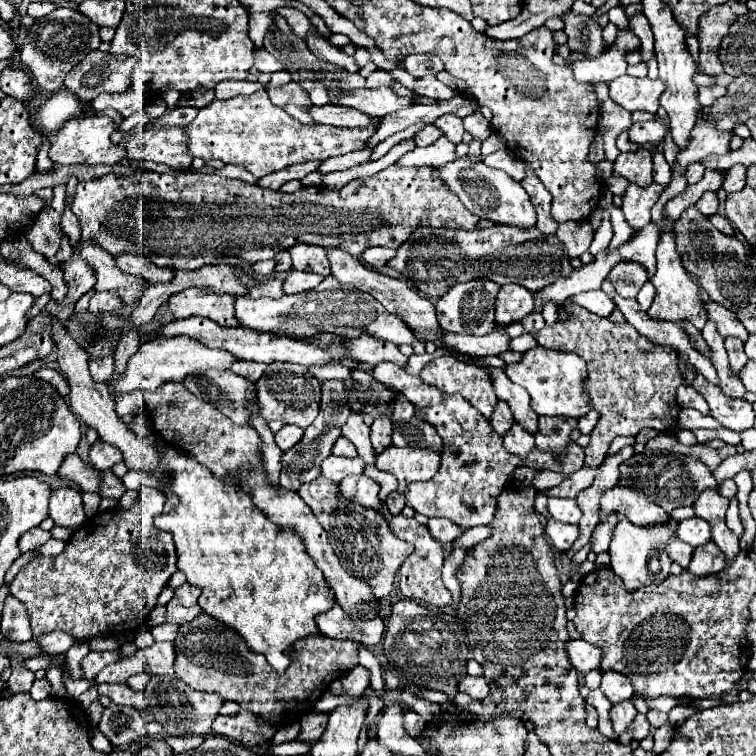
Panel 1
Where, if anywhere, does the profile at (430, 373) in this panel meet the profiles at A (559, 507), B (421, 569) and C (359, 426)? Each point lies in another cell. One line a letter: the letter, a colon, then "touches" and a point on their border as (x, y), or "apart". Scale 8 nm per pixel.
A: apart
B: apart
C: apart

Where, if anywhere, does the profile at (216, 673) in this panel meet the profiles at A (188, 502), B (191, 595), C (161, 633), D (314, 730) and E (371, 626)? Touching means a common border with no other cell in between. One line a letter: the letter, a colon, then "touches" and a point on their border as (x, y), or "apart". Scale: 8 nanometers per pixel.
A: touches (255, 650)
B: touches (192, 619)
C: touches (176, 633)
D: touches (306, 713)
E: touches (339, 639)

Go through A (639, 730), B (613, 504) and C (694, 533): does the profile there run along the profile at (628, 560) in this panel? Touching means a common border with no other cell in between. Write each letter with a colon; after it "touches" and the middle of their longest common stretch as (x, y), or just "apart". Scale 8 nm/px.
A: apart
B: touches (637, 524)
C: touches (677, 530)

